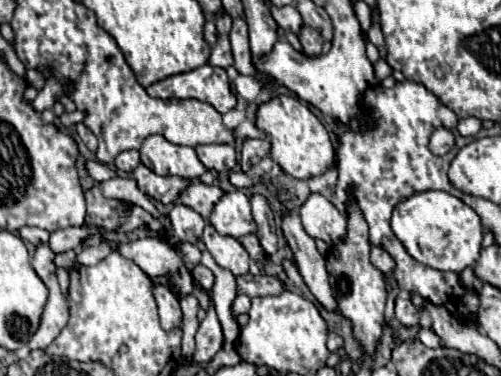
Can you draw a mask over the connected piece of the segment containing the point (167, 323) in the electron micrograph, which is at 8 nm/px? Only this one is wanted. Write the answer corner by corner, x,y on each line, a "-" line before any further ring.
154,284
154,300
160,310
160,324
164,330
174,330
182,324
182,310
178,296
166,284

